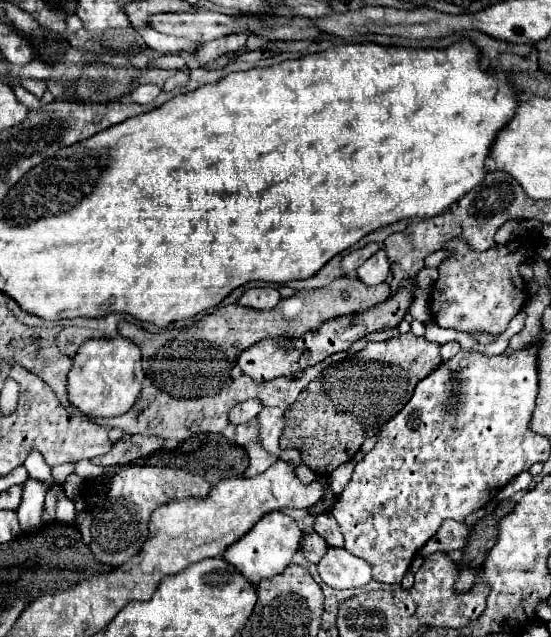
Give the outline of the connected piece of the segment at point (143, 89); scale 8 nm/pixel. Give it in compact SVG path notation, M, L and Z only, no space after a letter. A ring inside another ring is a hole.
M145 84L145 86L137 86L137 88L129 94L129 98L131 98L133 102L137 102L137 104L151 104L151 102L157 98L159 92L161 92L161 90L159 90L155 84Z

